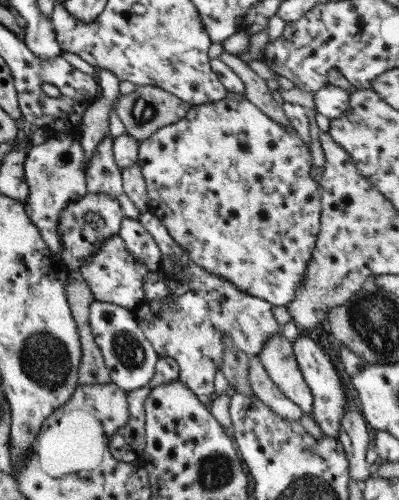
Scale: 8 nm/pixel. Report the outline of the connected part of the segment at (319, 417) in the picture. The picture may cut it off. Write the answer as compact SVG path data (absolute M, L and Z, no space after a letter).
M299 336L292 345L299 369L303 374L305 383L311 388L311 393L313 394L311 411L313 418L326 437L337 439L339 430L341 430L341 418L343 418L345 406L353 400L351 399L353 392L344 383L341 373L337 371L337 367L335 367L331 357L329 357L329 353L312 338Z

